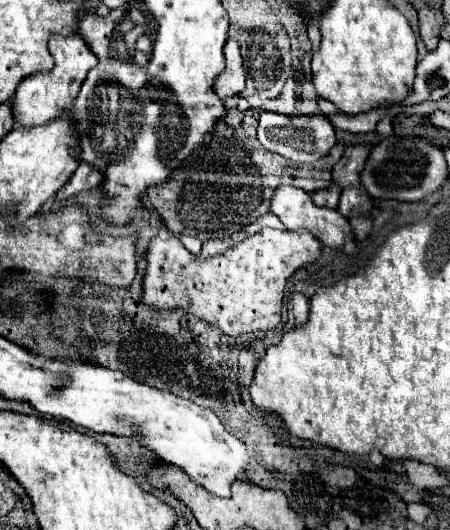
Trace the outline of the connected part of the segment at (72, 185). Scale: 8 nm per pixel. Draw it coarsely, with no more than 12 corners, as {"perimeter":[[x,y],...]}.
{"perimeter":[[80,162],[72,178],[57,192],[67,200],[83,190],[100,186],[102,176]]}

